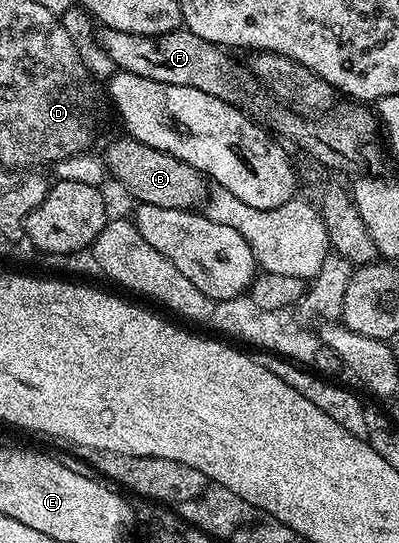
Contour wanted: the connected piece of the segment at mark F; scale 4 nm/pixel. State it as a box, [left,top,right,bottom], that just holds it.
[96,27,298,139]

